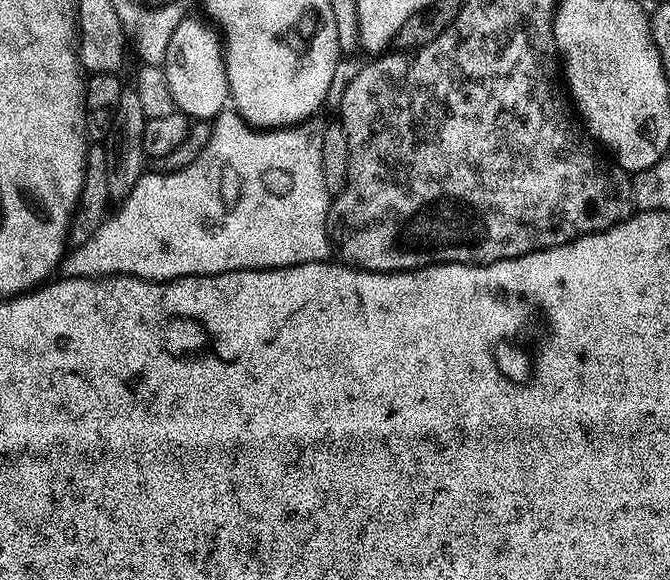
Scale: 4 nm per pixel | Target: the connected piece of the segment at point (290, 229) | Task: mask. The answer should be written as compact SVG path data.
M225 110L217 114L211 121L212 133L207 133L202 154L177 172L145 171L144 175L130 190L126 199L119 201L116 216L109 215L100 224L96 233L84 244L75 245L62 261L62 272L65 277L86 278L95 280L98 276L136 276L140 280L167 282L183 276L213 276L223 272L238 270L254 270L255 268L289 268L295 264L309 264L319 260L328 260L330 256L330 229L328 226L328 210L330 197L326 190L326 182L322 182L322 138L324 128L316 122L305 122L291 128L275 130L257 130L240 117L235 110Z

